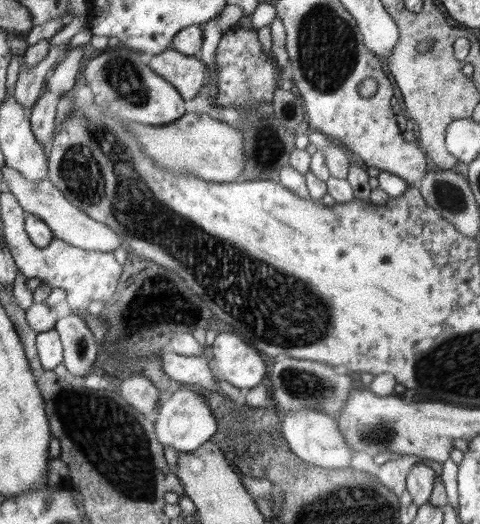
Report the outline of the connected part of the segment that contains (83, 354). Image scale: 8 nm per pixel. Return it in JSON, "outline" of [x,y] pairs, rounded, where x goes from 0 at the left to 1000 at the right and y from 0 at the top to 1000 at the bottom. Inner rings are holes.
{"outline":[[[152,595],[115,616],[131,660],[131,697],[140,702],[142,721],[167,725],[190,712],[202,685],[204,655],[173,607]]]}

